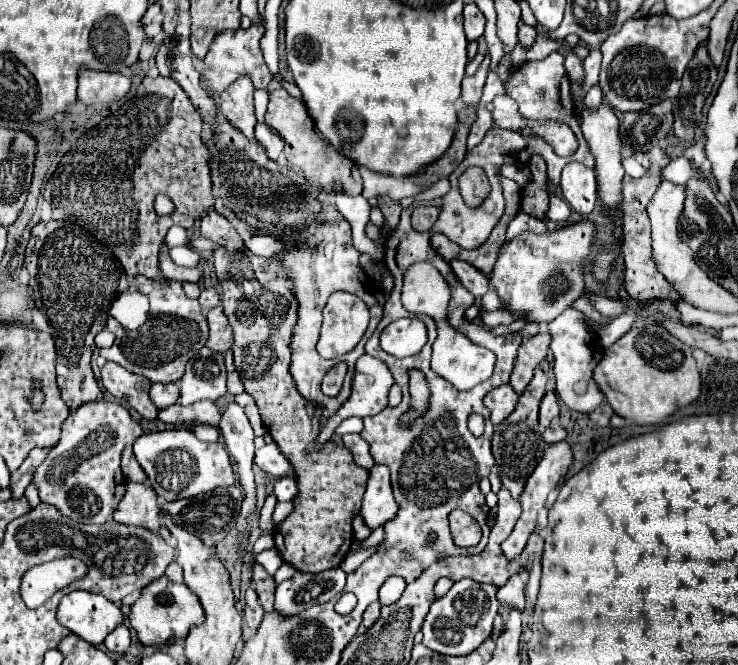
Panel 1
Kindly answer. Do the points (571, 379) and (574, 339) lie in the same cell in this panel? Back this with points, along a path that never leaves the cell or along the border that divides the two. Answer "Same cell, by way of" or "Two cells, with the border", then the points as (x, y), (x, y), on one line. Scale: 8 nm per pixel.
Same cell, by way of (566, 359)

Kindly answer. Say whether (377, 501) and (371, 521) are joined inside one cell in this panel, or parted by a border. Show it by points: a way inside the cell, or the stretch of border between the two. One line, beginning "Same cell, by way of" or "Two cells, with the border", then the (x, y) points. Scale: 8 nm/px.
Same cell, by way of (371, 511)

